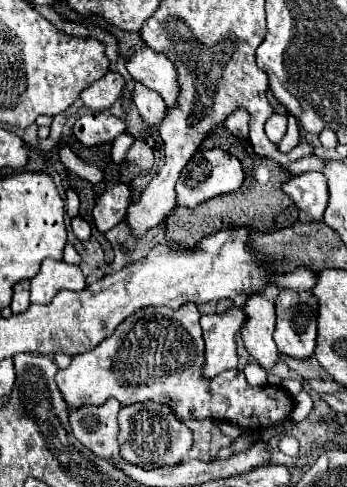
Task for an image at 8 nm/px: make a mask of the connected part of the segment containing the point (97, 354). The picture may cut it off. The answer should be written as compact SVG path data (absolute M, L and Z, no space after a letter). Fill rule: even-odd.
M184 303L176 311L168 307L136 311L96 349L74 357L70 367L56 373L66 405L80 409L86 405L98 407L110 397L116 397L120 405L152 399L170 405L180 419L220 419L244 431L262 431L290 421L294 401L280 385L250 387L238 369L224 371L214 379L204 377L204 339L198 319L196 303Z

